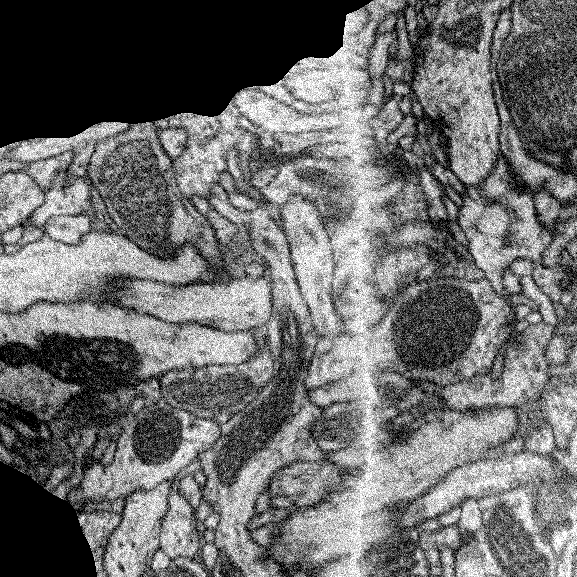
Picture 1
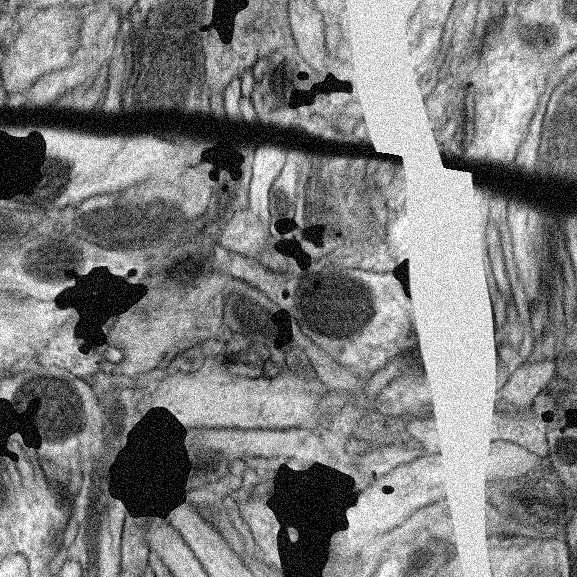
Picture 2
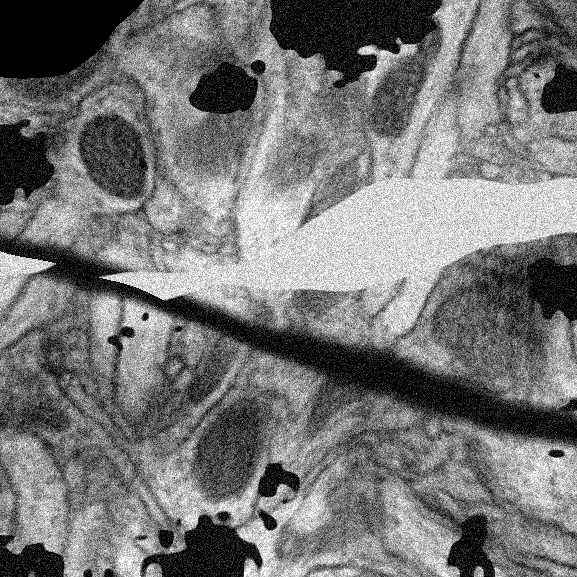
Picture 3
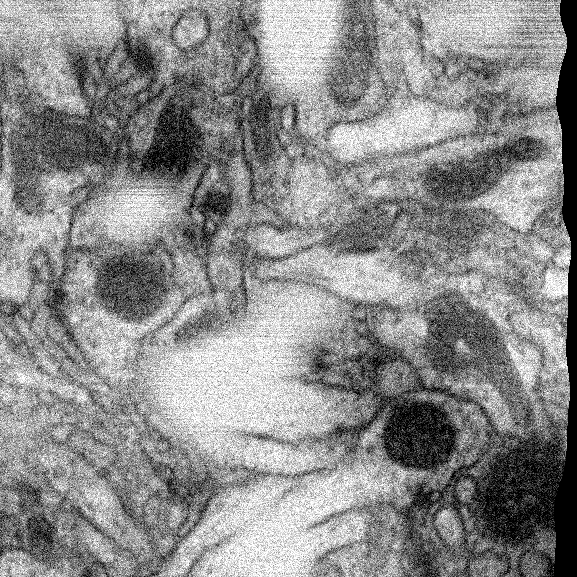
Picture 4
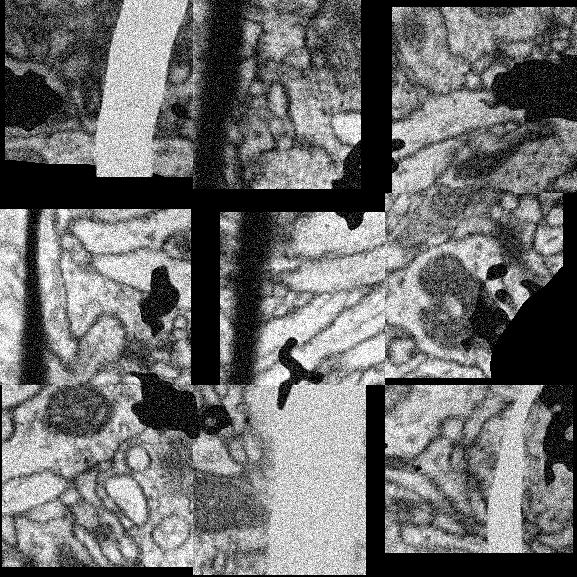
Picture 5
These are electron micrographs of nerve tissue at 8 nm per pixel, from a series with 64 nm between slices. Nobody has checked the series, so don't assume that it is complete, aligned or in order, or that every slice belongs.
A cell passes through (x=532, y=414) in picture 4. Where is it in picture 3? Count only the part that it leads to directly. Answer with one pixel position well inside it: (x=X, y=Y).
(x=196, y=117)

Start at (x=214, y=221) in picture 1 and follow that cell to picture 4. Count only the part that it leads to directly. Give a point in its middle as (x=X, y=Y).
(x=277, y=99)

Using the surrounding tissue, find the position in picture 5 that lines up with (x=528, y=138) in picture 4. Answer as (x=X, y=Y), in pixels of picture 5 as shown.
(x=550, y=124)

